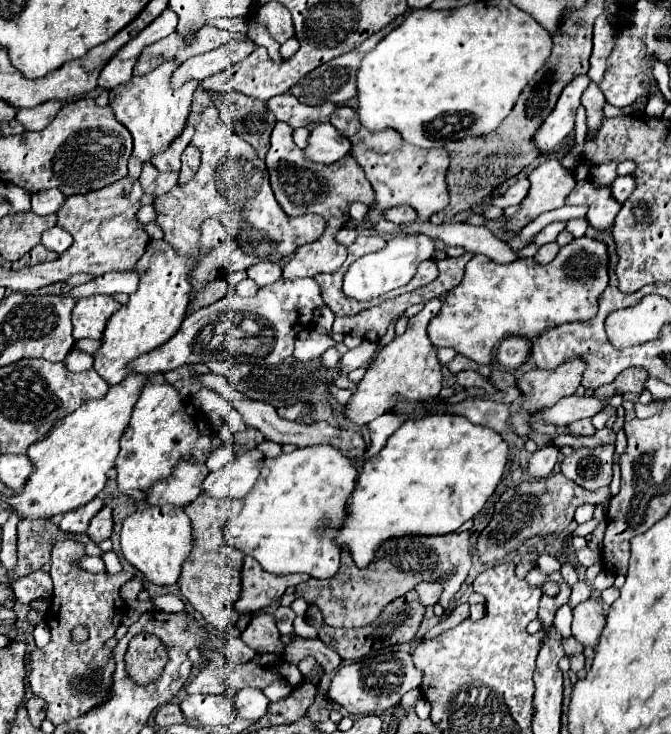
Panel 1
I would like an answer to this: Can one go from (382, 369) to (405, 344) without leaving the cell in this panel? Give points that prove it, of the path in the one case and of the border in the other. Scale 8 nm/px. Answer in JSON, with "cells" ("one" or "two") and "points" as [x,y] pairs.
{"cells":"one","points":[[395,349]]}

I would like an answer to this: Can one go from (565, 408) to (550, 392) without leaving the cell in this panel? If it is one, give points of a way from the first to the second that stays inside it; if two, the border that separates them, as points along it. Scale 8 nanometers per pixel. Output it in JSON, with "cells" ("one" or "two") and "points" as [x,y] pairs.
{"cells":"two","points":[[534,418],[535,414],[541,408],[554,406],[561,398],[576,394]]}

